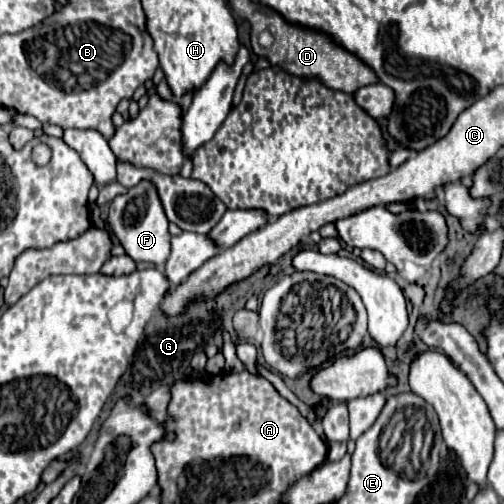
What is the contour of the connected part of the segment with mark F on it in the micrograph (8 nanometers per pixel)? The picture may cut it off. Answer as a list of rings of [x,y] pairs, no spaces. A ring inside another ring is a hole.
[[[141,181],[139,185],[131,187],[125,195],[115,197],[109,207],[107,223],[109,223],[111,235],[121,243],[121,247],[125,249],[125,255],[129,255],[135,263],[145,261],[161,267],[167,261],[169,249],[171,249],[171,235],[167,231],[169,221],[163,213],[157,191],[149,181]]]

